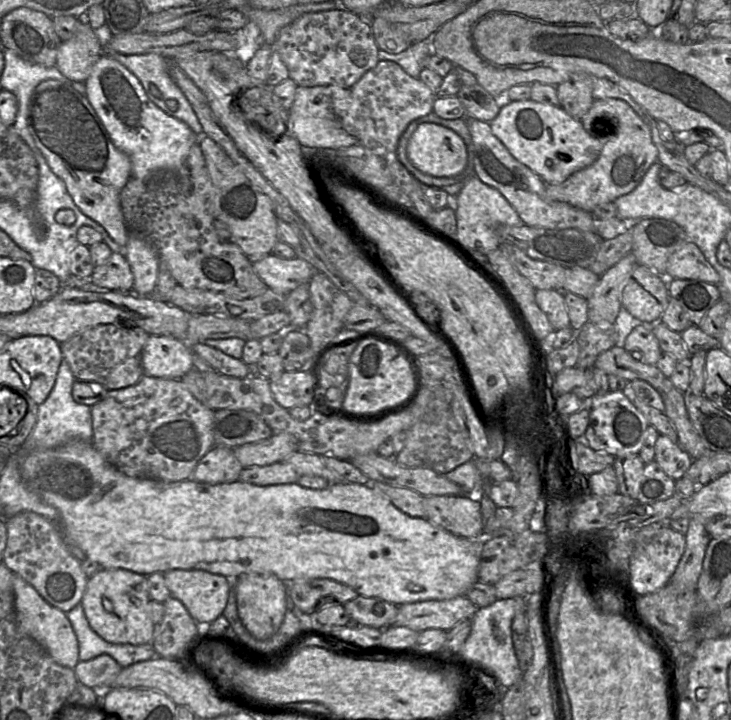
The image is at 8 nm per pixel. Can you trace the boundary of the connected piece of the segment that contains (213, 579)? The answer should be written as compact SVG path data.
M173 569L161 573L171 596L182 602L199 625L209 625L223 613L232 579L203 570Z

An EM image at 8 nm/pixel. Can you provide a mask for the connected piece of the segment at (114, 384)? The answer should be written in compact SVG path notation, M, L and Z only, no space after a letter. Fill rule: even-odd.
M103 324L87 328L60 343L62 357L79 381L98 383L107 390L136 384L144 375L141 354L149 338L142 328L124 324Z

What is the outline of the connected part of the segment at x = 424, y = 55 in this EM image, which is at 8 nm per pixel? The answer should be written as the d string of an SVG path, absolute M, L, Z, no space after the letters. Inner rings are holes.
M430 39L411 44L399 54L390 54L379 49L379 61L392 61L398 64L408 75L419 78L421 71L427 67L427 58L434 54Z

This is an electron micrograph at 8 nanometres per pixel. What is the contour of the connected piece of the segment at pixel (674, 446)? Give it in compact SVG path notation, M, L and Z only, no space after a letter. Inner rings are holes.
M659 434L655 443L655 461L669 477L676 481L685 475L693 459L678 442Z

